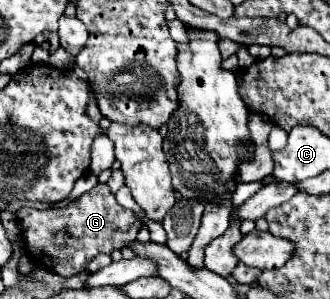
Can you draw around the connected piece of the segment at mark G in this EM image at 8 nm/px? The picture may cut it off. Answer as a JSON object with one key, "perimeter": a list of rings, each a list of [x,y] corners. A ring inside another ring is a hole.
{"perimeter":[[[98,183],[92,191],[84,193],[80,199],[76,199],[60,209],[50,209],[50,211],[18,209],[16,223],[20,225],[28,255],[34,257],[38,265],[48,267],[62,277],[72,277],[72,275],[84,271],[88,261],[92,257],[96,257],[98,253],[111,254],[114,249],[130,245],[142,227],[142,223],[136,219],[136,215],[130,209],[124,209],[114,199],[108,185],[104,185],[104,183]],[[56,231],[68,231],[72,235],[72,239],[64,251],[56,249],[52,245]]]}

